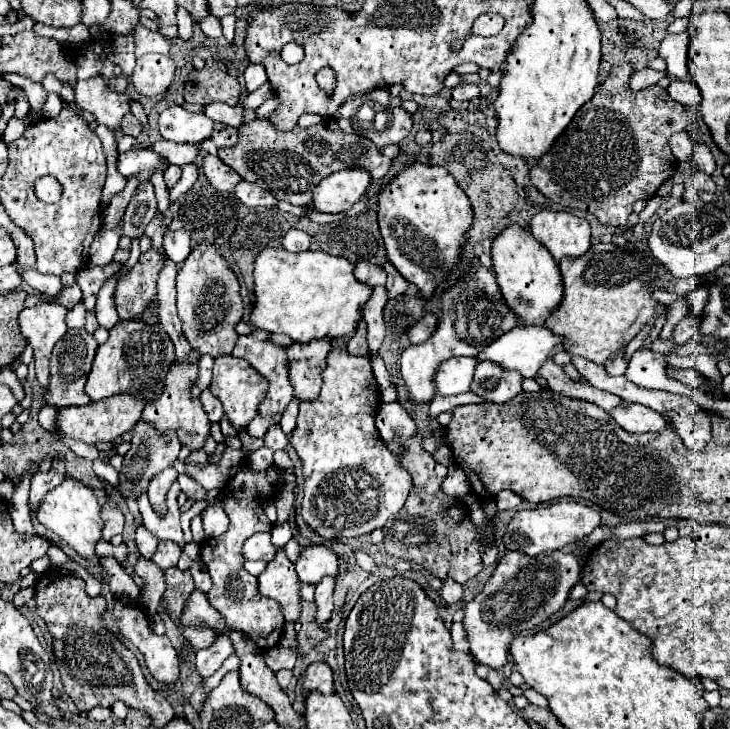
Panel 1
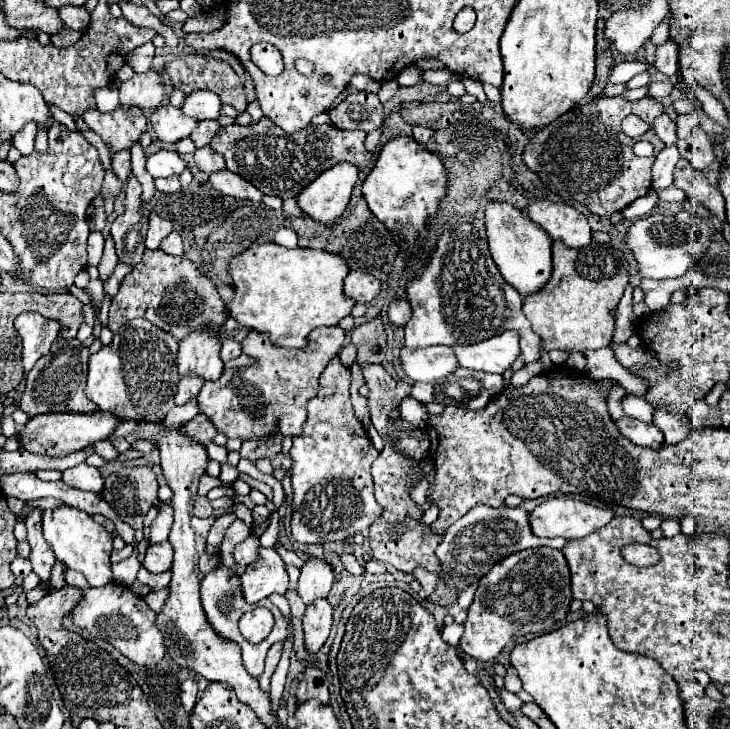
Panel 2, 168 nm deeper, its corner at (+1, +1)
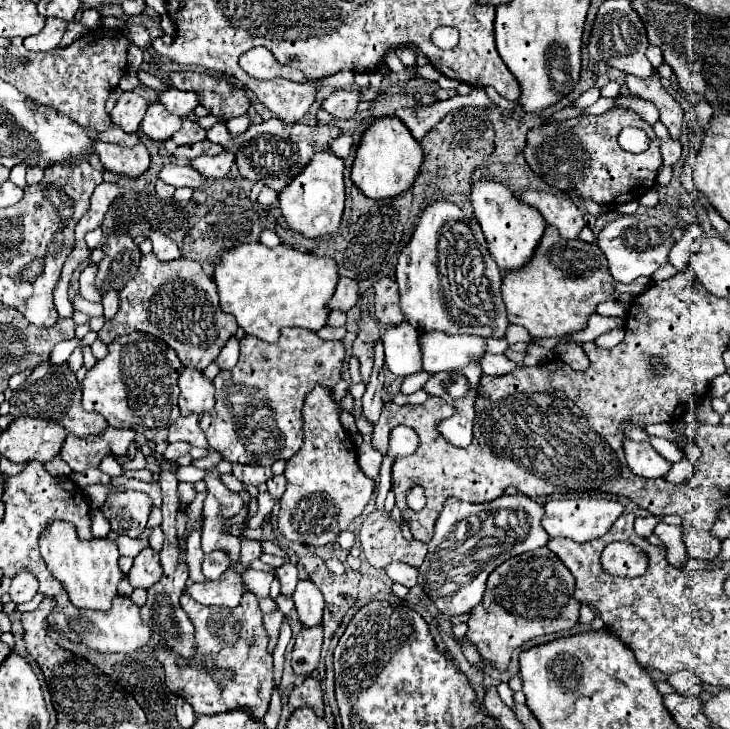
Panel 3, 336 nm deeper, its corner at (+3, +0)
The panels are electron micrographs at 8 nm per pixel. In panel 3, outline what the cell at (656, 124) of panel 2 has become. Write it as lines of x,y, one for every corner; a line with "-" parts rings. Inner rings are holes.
620,95
620,97
618,97
618,105
620,105
620,107
630,107
630,109
634,109
634,111
636,111
646,123
650,123
650,125
654,125
656,121
660,121
658,109
654,107
654,103
648,103
646,99

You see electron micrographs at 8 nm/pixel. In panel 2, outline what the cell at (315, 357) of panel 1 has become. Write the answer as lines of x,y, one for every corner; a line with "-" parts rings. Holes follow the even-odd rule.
340,326
316,328
308,336
308,346
302,350
288,350
272,344
268,334
251,330
241,343
243,353
255,363
245,368
224,370
220,380
204,382
202,392
198,394
200,414
204,414
216,426
216,432
226,438
252,440
268,434
300,436
302,424
306,422
306,404
318,390
318,376
328,362
340,354
344,338
346,332

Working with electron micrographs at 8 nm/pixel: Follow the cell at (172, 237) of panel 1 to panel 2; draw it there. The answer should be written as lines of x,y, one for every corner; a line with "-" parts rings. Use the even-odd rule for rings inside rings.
170,232
162,242
160,242
160,250
164,250
166,254
172,256
182,256
182,238
178,232

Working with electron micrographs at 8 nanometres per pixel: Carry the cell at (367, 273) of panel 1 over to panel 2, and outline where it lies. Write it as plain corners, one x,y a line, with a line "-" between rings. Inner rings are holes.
360,270
348,272
348,276
344,278
344,294
348,294
348,298
352,298
354,302
362,302
362,304
372,302
378,296
380,288
382,282
378,278

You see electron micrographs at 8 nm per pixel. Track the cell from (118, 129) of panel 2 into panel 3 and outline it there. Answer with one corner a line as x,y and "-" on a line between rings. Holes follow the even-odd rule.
96,141
94,149
100,153
100,163
106,171
112,171
116,175
128,175
138,177
148,169
150,153
144,143
138,143
134,147
124,147
116,143
104,143

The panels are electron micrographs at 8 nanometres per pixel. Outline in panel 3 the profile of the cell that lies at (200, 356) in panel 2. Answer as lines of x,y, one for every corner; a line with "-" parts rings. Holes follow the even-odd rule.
184,367
180,373
180,411
188,415
192,411
202,413
214,407
214,381
204,375
200,369

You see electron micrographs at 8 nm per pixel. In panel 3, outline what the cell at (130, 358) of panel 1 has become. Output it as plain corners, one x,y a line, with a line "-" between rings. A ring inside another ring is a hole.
142,331
120,335
108,345
108,355
88,369
82,381
82,407
100,413
112,427
134,429
150,441
164,441
170,425
180,415
180,371
178,355
162,339

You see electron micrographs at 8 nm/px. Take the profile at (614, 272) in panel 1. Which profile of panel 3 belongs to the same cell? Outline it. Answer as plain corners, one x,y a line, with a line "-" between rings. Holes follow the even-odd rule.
546,227
546,233
538,245
538,251
524,271
508,271
502,275
502,299
506,303
510,323
522,325
532,337
566,337
586,329
588,319
596,313
602,301
618,299
622,293
640,295
651,285
651,278
641,276
634,283
618,283
612,279
608,259
596,243
564,241
554,227

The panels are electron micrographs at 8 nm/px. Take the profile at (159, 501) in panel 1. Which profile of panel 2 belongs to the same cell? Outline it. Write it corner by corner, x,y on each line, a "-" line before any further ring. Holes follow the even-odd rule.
160,504
160,514
150,526
150,542
154,544
154,542
166,540
170,526
172,526
172,508
170,504

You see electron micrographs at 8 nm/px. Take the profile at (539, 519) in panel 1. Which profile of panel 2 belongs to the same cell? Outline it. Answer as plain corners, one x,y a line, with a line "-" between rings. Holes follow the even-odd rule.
550,498
530,512
530,526
542,538
584,538
614,518
612,510
572,498

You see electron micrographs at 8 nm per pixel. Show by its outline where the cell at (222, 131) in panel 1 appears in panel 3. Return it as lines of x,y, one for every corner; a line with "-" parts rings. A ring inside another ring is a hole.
184,119
184,125
178,133
174,133
172,137
178,145
192,145
192,143
198,143
198,141
204,141
206,139
206,131
196,123
196,121
190,121
190,119

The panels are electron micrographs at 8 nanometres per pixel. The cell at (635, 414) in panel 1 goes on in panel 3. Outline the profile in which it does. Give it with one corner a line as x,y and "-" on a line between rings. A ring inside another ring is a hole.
626,437
624,439
624,451
626,451
626,461
636,475
656,479
656,477
664,477
672,467
666,459
662,459
652,449
652,445
648,441
638,443
638,441
632,441

